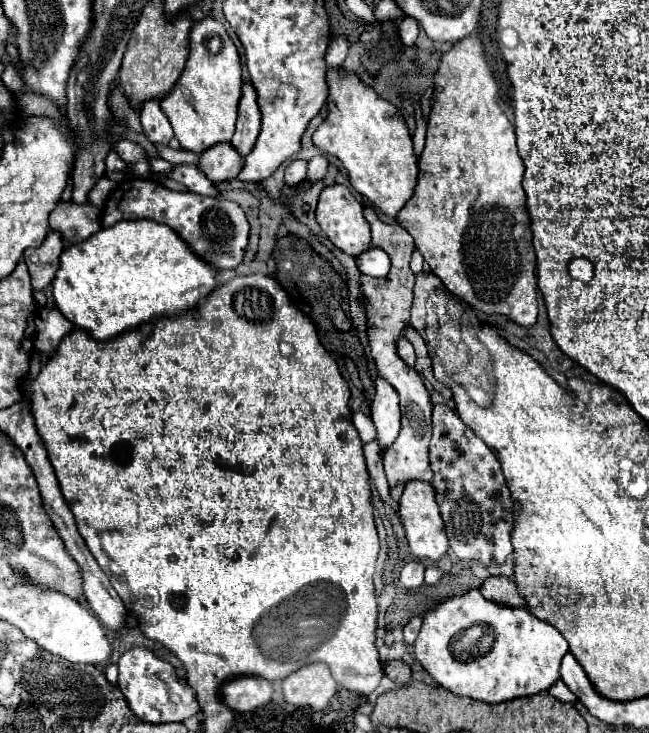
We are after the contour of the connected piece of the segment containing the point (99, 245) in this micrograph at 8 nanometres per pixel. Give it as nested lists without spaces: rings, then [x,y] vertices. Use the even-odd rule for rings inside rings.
[[[143,218],[121,220],[111,228],[103,228],[85,242],[67,248],[59,260],[61,266],[53,280],[57,308],[65,314],[65,318],[87,330],[95,340],[111,340],[123,332],[139,328],[155,316],[181,316],[217,288],[217,270],[197,258],[173,228]]]

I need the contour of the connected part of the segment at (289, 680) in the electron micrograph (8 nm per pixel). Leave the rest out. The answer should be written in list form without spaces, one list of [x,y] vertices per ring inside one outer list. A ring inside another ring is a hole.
[[[321,662],[301,666],[281,682],[281,688],[289,704],[309,706],[313,710],[323,710],[337,692],[329,668]]]

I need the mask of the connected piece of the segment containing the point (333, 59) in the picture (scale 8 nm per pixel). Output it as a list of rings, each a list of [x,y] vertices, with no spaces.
[[[343,36],[339,38],[333,38],[331,44],[329,44],[329,50],[327,50],[327,66],[329,68],[341,68],[343,66],[343,60],[347,56],[347,40]]]

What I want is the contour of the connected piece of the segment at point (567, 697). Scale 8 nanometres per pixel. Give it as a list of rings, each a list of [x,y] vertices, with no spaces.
[[[557,680],[551,688],[549,688],[549,692],[557,698],[557,700],[563,700],[563,702],[575,702],[577,698],[573,696],[573,692],[561,682],[561,680]]]

